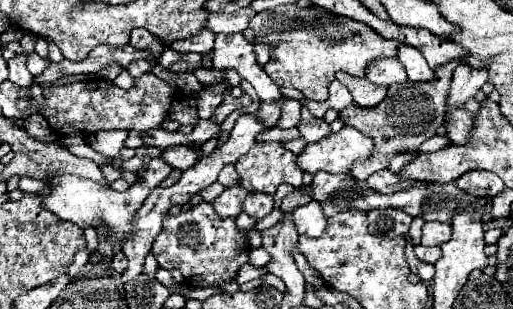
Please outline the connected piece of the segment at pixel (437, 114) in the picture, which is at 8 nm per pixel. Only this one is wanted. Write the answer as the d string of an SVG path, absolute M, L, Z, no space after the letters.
M452 59L450 63L444 63L442 67L434 69L432 83L420 83L420 81L416 83L406 79L406 83L390 85L386 99L378 103L376 107L360 107L352 103L340 111L340 119L344 125L358 129L360 133L368 135L374 141L372 155L364 161L356 161L350 167L350 175L354 175L354 179L366 181L372 173L386 169L394 155L402 151L418 149L426 139L430 139L436 133L436 129L442 125L442 119L444 119L446 97L450 91L450 81L452 81L452 73L456 65L460 65L460 61Z

